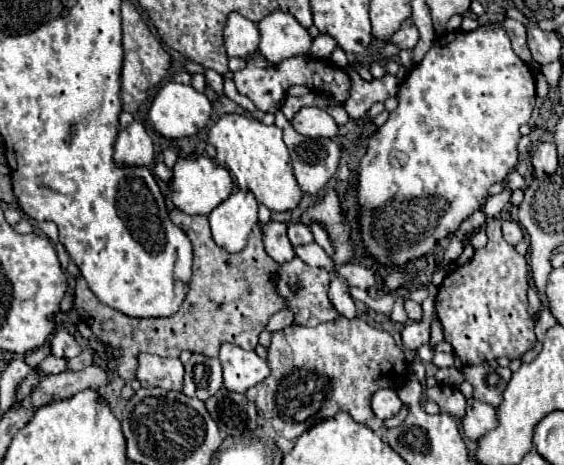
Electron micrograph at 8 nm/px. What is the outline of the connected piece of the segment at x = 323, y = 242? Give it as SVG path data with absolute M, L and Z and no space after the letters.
M312 224L312 226L310 226L310 230L314 230L314 238L318 236L318 244L324 248L324 252L326 252L328 256L332 256L332 254L334 254L334 246L332 246L332 242L328 240L326 232L324 232L318 224Z

